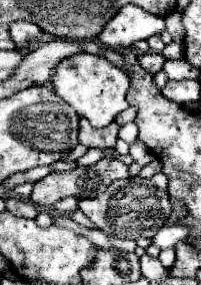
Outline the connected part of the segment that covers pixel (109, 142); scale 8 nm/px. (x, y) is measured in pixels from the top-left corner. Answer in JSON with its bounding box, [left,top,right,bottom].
[78,118,118,148]

